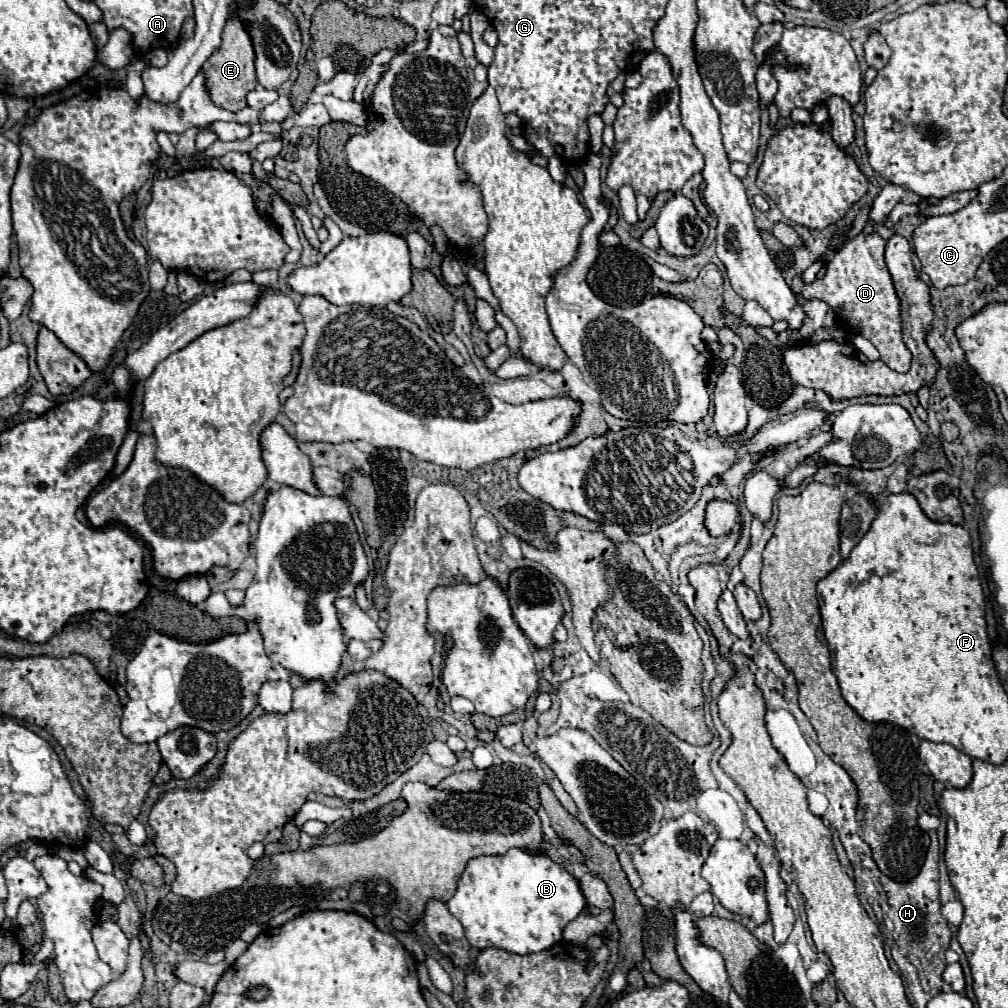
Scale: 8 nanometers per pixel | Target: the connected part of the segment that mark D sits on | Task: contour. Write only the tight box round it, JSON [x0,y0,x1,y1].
[791,232,913,372]

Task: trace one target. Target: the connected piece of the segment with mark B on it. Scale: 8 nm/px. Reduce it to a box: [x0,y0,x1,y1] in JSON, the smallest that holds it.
[447,848,585,956]

